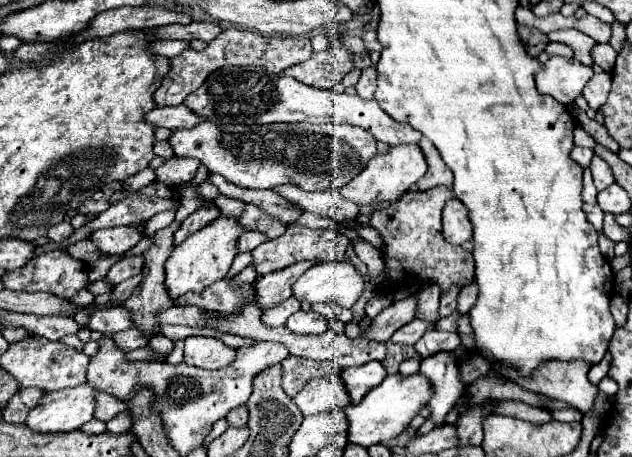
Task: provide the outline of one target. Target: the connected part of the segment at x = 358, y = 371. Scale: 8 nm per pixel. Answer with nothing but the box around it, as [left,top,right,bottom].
[340,364,386,404]

